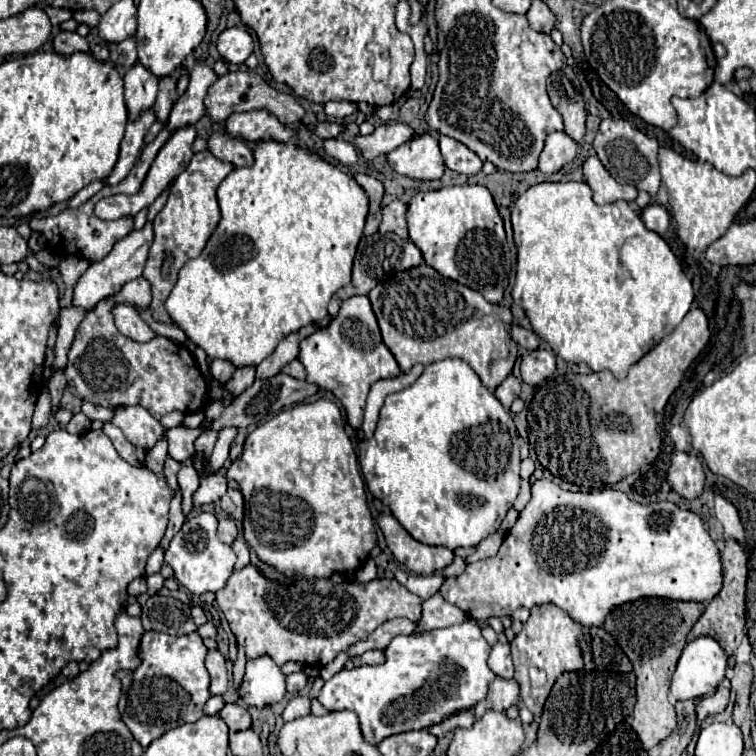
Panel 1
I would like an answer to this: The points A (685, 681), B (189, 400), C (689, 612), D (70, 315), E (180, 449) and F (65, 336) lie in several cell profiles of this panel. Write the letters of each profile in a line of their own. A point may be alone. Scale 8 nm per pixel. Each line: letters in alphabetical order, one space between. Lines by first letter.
A
B
C
D F
E

